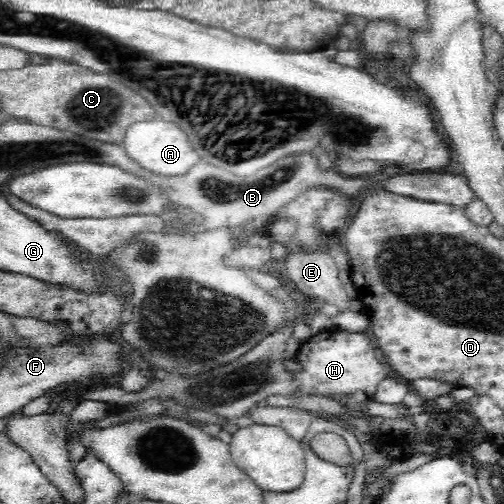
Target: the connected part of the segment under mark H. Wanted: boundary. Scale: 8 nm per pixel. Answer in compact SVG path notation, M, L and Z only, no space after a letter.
M333 325L329 330L311 337L300 347L295 360L303 365L304 370L296 375L302 387L311 394L327 397L344 394L347 401L341 403L351 411L358 411L359 403L373 400L377 388L388 378L388 369L366 332L350 333Z

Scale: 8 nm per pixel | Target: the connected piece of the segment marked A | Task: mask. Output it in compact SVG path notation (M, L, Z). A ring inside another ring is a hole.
M157 117L152 119L152 122L135 122L132 126L128 126L121 145L130 160L140 169L156 177L182 176L200 161L186 134L178 130L172 122L162 122L162 119Z

